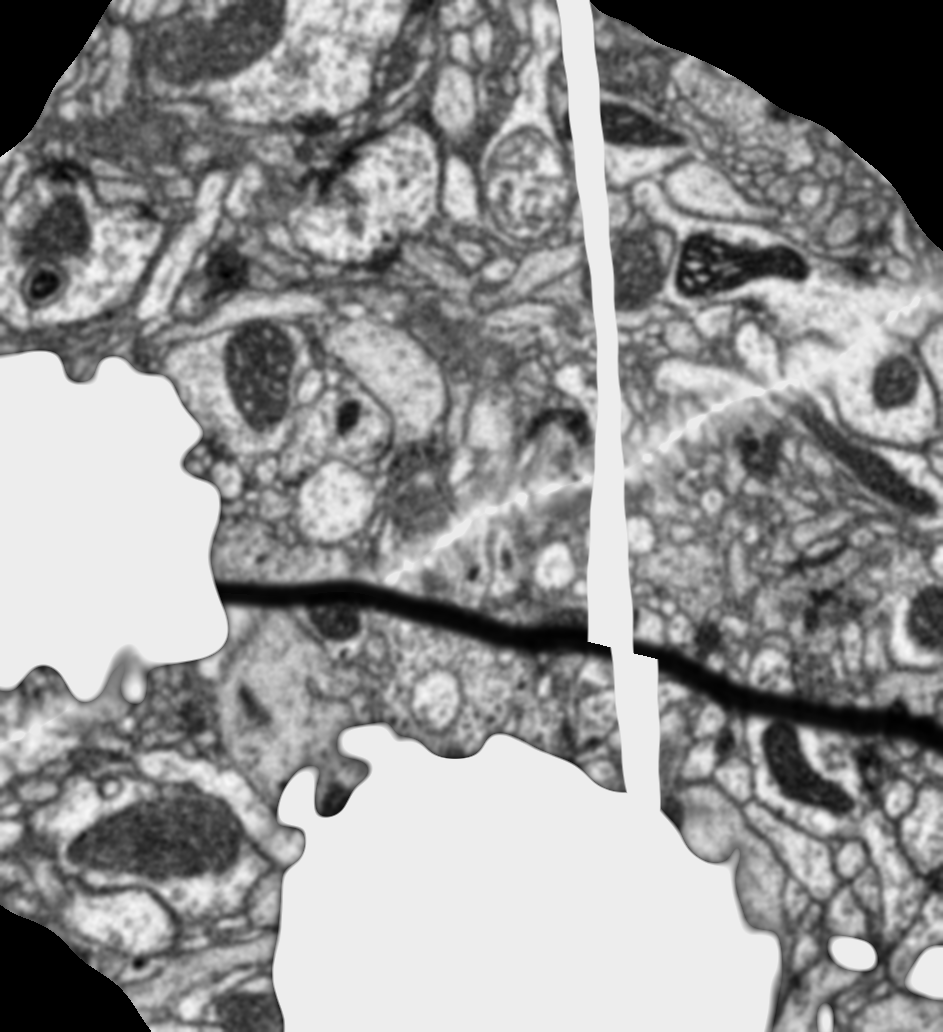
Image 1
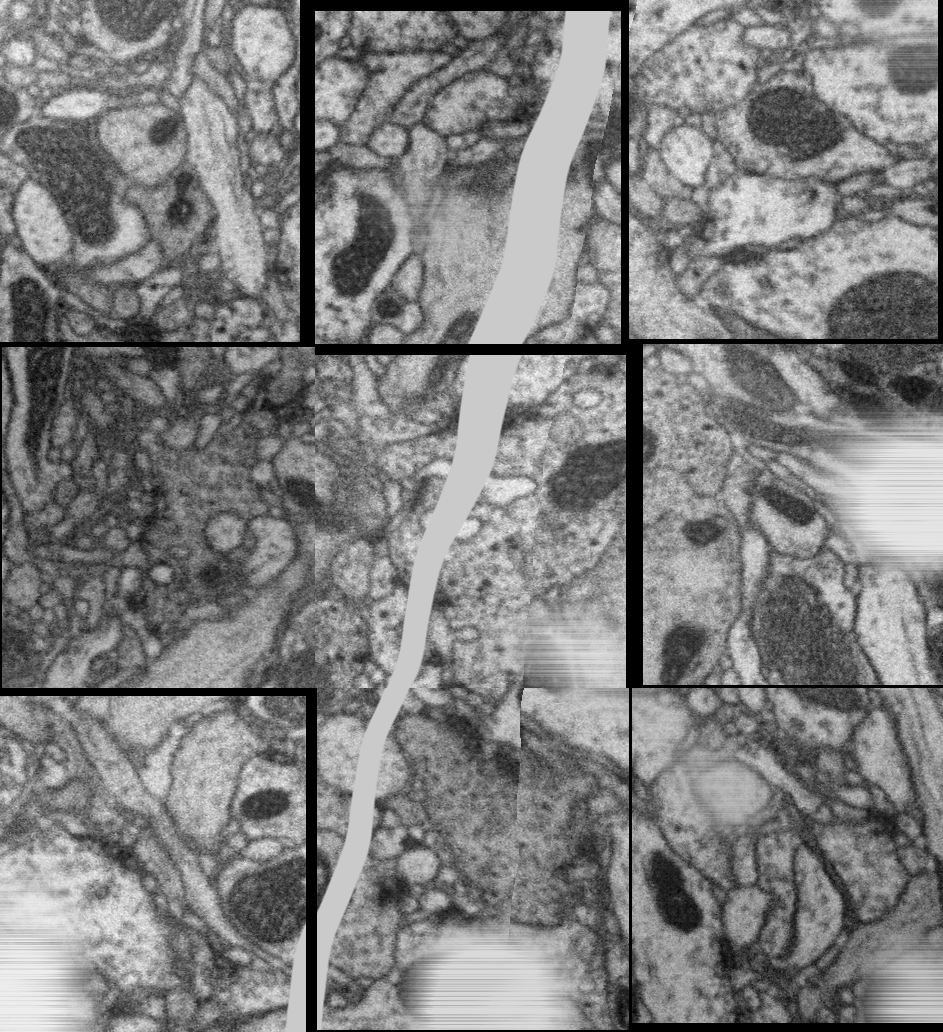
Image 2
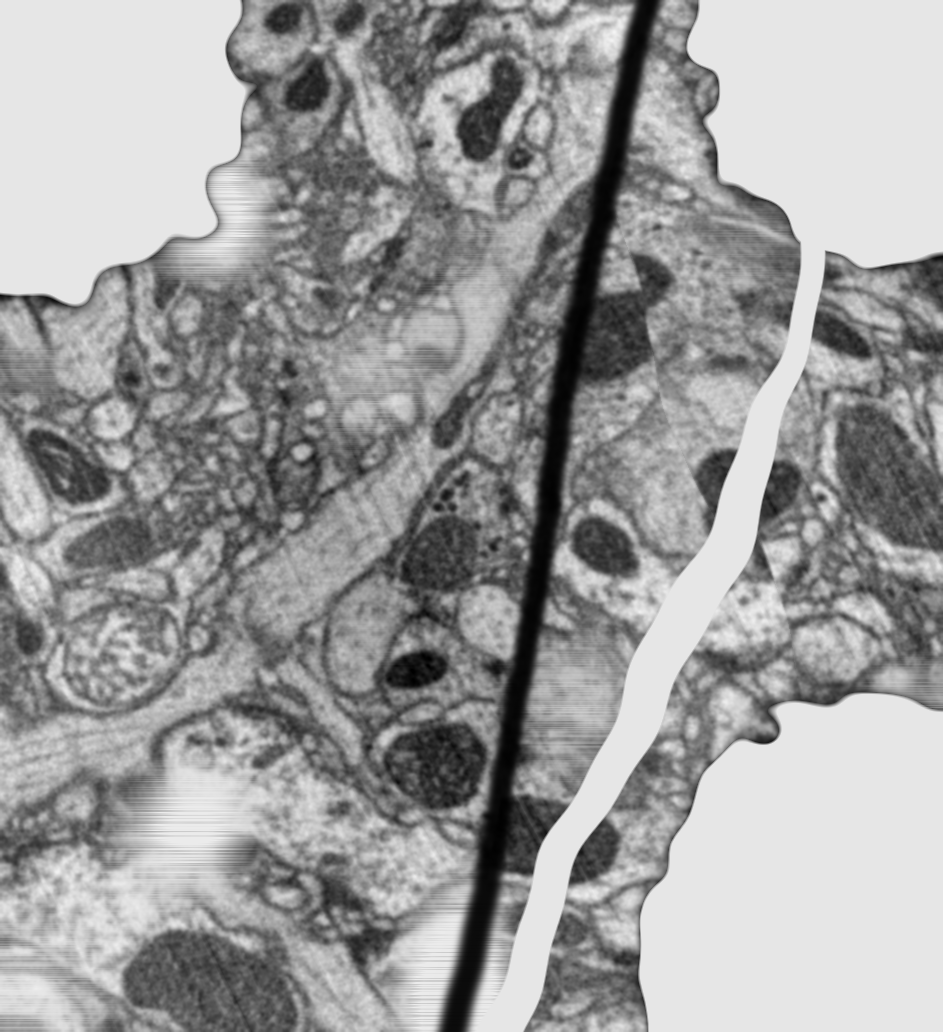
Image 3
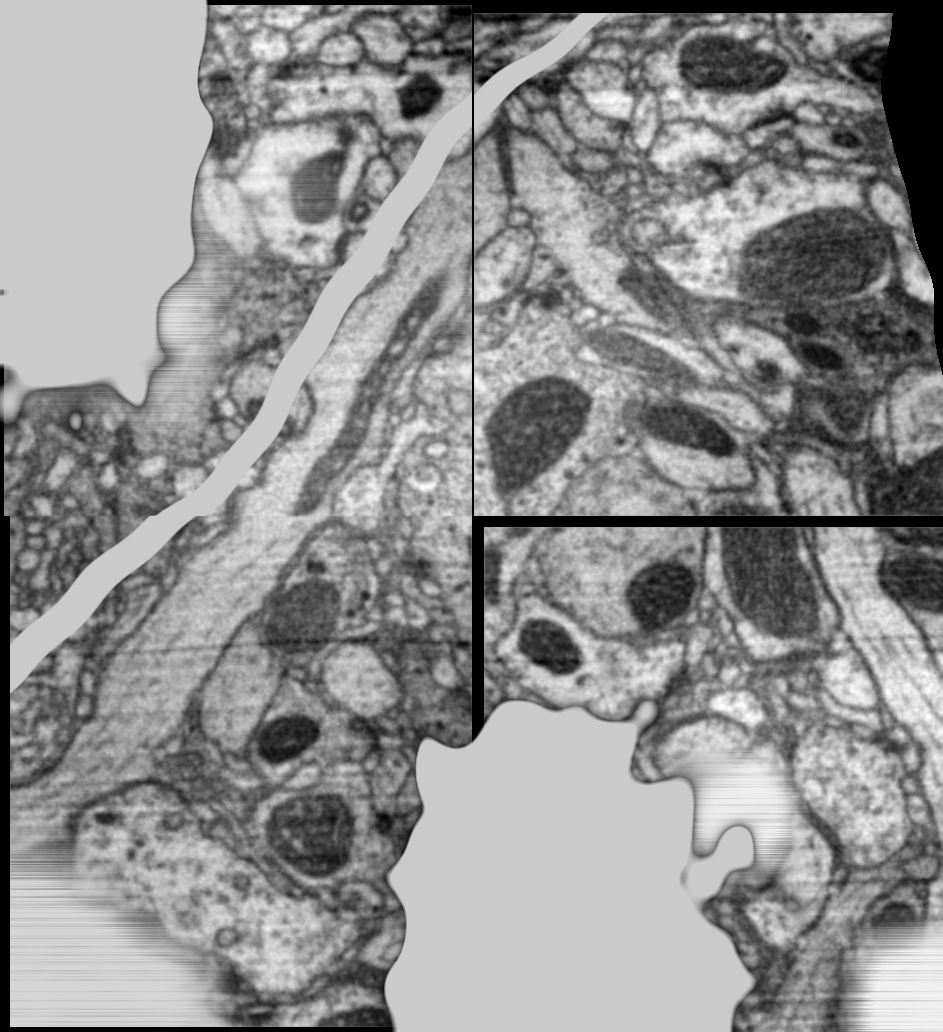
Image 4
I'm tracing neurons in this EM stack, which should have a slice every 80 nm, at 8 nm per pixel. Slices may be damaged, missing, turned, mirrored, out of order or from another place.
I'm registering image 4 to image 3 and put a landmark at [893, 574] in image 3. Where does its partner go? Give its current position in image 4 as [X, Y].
[771, 671]

